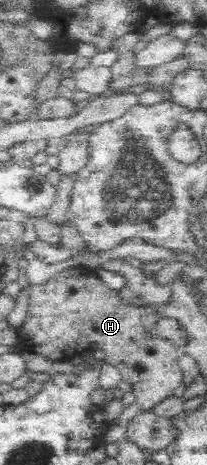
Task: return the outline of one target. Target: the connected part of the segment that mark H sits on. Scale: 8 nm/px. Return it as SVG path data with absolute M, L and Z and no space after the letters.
M82 267L65 269L64 271L61 271L61 273L53 274L47 281L41 282L40 284L31 284L28 287L28 293L29 301L25 321L23 321L22 327L19 330L16 330L20 335L17 344L22 345L26 351L40 353L52 361L65 361L75 355L82 354L88 347L94 346L102 349L105 351L104 359L106 363L116 367L121 374L122 380L132 385L132 393L135 395L136 403L142 412L153 412L153 409L155 409L155 407L157 407L161 401L165 401L167 397L171 397L171 395L175 393L175 389L177 389L177 387L182 384L184 377L183 370L181 370L181 366L179 365L180 348L178 348L178 345L168 340L145 340L145 333L149 331L149 327L151 327L153 323L157 323L157 321L159 321L159 316L146 305L135 307L123 304L118 297L118 292L105 285L103 281L100 280L99 275L93 276L91 273L89 273L89 271L87 271L87 269L82 269Z

